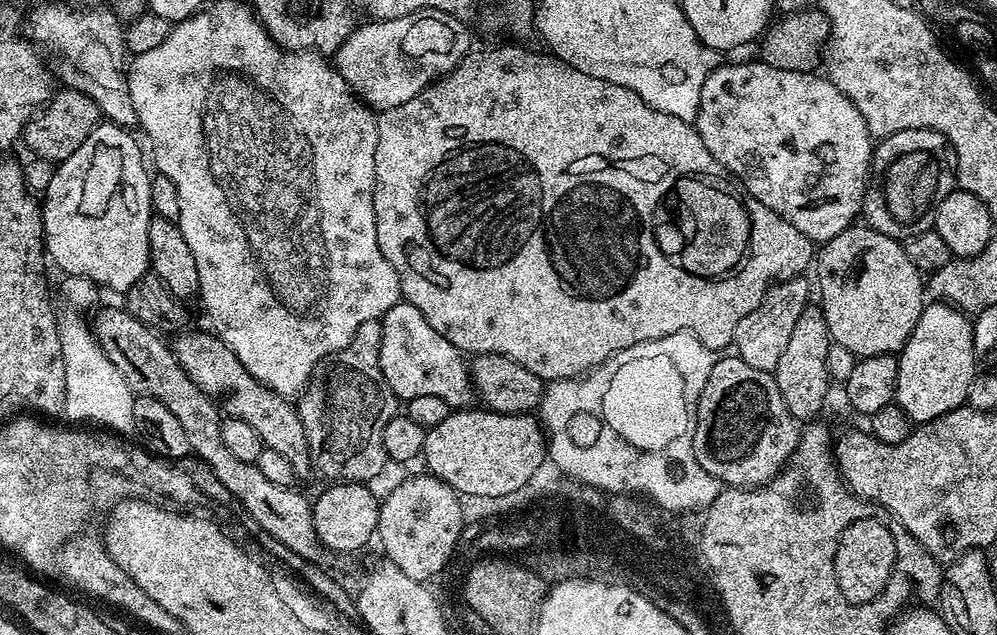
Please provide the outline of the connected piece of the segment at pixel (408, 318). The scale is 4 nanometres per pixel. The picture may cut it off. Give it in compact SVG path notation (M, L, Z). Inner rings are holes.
M407 302L395 304L379 321L378 327L378 363L397 401L407 402L410 398L434 394L452 410L463 410L473 403L474 389L465 353L459 352L449 340L438 334L438 330L434 330L434 326L422 318L418 306Z

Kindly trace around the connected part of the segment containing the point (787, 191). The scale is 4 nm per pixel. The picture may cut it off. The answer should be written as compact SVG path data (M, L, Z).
M724 62L708 75L702 86L702 98L694 121L695 130L702 138L702 142L706 142L706 150L710 150L710 154L714 154L714 158L721 167L731 172L740 187L754 198L758 198L758 202L762 202L762 206L770 206L770 210L774 210L774 214L786 218L786 222L790 222L790 226L802 230L802 234L806 234L806 238L810 238L813 242L823 242L834 238L834 234L842 234L842 230L849 228L861 215L864 192L868 189L872 170L874 138L868 133L868 127L862 114L858 114L858 106L854 106L854 102L850 102L850 98L846 98L846 94L842 94L842 90L838 90L838 86L830 83L827 75L816 72L778 70L763 62L755 63L728 64L728 62Z

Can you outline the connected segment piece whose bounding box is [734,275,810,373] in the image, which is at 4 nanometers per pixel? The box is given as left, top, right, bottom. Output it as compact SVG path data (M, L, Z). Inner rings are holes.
M799 275L793 280L781 280L769 288L764 300L736 327L734 341L735 355L740 356L754 370L775 373L778 358L782 358L782 350L786 350L786 342L790 342L790 334L802 318L805 308L809 307L808 284L805 277Z

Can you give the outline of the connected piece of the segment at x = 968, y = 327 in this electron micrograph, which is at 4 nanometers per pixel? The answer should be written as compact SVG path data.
M947 302L925 303L918 326L898 353L895 403L919 426L956 408L965 407L968 391L978 374L972 320Z

